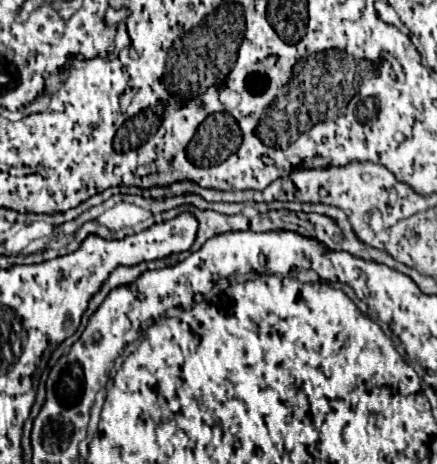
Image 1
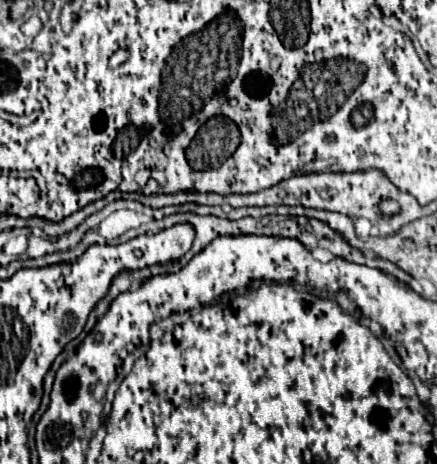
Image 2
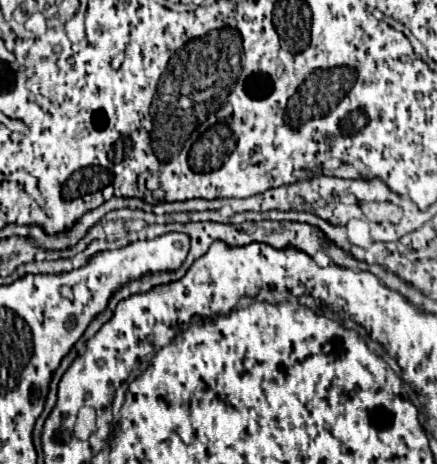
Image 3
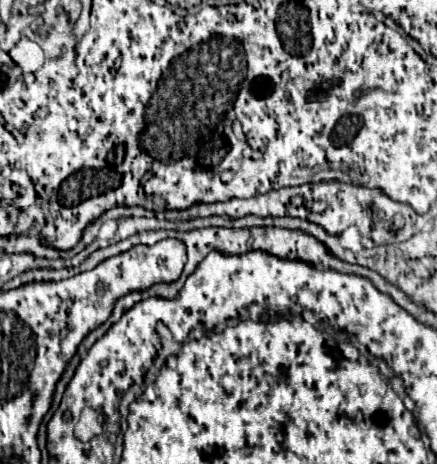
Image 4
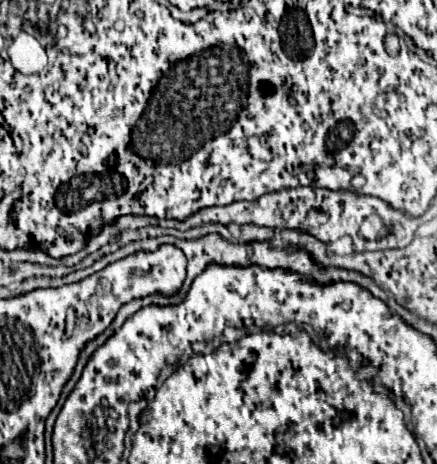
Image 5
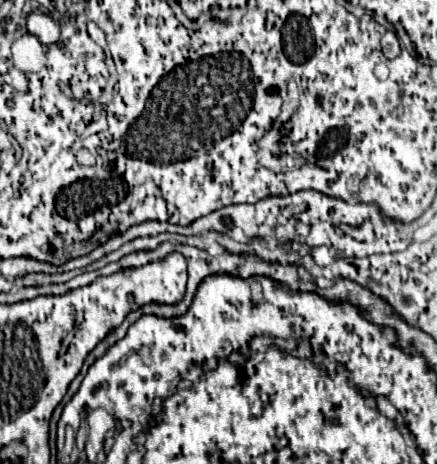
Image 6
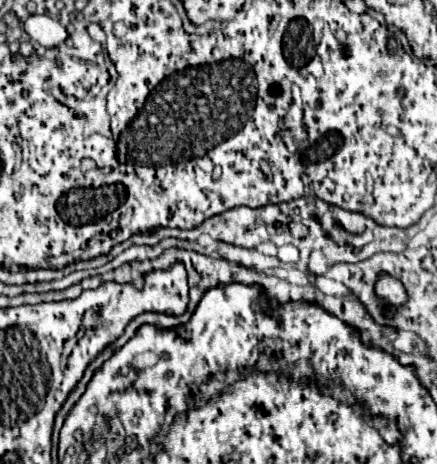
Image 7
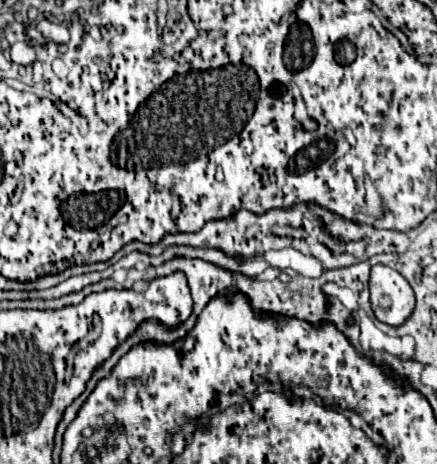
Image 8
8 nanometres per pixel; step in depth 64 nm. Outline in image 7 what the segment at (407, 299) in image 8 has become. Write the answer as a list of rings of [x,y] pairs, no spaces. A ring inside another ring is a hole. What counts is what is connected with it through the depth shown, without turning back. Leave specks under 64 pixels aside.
[[[380,276],[380,280],[376,282],[376,292],[390,306],[400,306],[406,302],[404,286],[400,284],[400,280],[392,280],[392,276]]]

